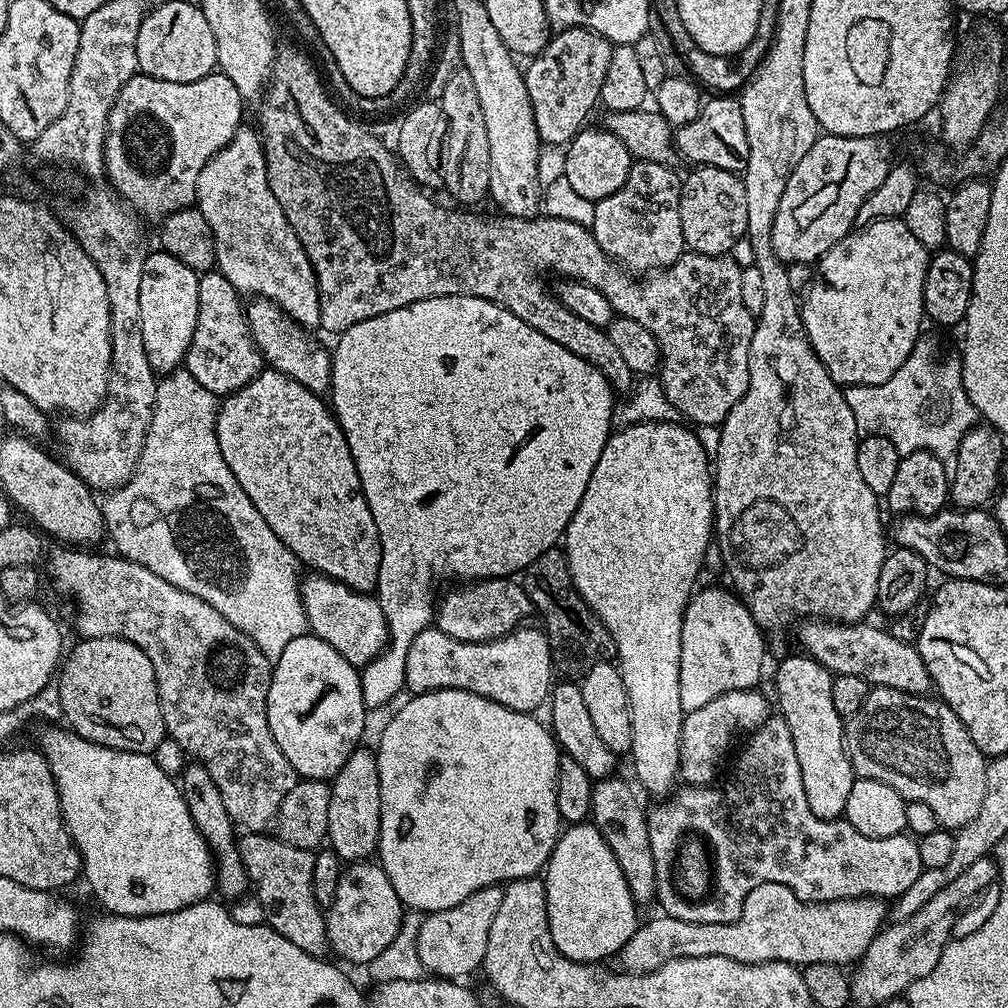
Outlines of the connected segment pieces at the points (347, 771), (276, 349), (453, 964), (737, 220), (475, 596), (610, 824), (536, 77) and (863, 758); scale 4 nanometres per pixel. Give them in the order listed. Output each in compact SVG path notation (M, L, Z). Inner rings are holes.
M357 746L342 762L342 770L330 781L330 814L327 843L344 862L364 862L380 843L380 779L376 753L371 747Z
M259 298L247 305L246 317L248 329L256 349L260 351L263 363L275 371L294 378L302 386L312 392L324 394L329 391L332 383L332 357L329 349L319 348L311 340L309 329L301 328L299 324L289 319L278 304Z
M499 884L478 890L466 898L466 902L458 902L458 906L450 906L450 910L438 910L425 915L422 926L418 930L416 949L425 973L436 978L468 978L472 971L479 969L484 962L486 942L490 938L490 922L494 922L494 914L498 914L498 906L502 906L504 888Z
M701 164L691 169L689 176L683 177L680 185L680 213L682 214L682 238L685 249L698 254L723 256L731 253L736 243L745 239L748 231L746 218L746 186L737 173L715 168L709 164Z
M493 578L461 583L461 588L452 588L434 608L434 627L455 640L478 642L497 640L508 636L515 628L525 623L524 616L532 616L534 609L524 592L523 583L512 578Z
M613 774L597 780L592 785L592 814L591 823L596 825L596 829L606 838L606 846L614 850L618 858L618 866L622 866L622 874L626 874L626 886L630 886L630 894L636 899L637 905L652 904L656 899L656 875L654 874L654 854L650 850L650 834L648 833L648 818L645 805L640 805L640 800L636 797L637 789L627 784L624 780L619 780L619 775Z
M562 28L538 55L527 61L528 68L526 64L523 69L524 81L534 110L536 129L545 145L571 144L592 107L597 107L613 47L602 34L589 28Z
M873 687L862 702L862 710L847 717L844 746L859 779L886 782L906 802L926 802L938 814L941 828L959 830L978 818L982 798L986 798L988 764L954 710L943 700Z

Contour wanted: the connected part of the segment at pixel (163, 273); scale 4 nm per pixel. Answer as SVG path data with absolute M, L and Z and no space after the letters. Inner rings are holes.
M162 250L155 251L149 251L144 257L142 286L138 286L138 306L142 309L142 346L146 346L146 358L150 360L153 372L167 374L184 363L184 351L188 349L196 325L200 278L194 270L190 270L190 266L178 262L178 258Z

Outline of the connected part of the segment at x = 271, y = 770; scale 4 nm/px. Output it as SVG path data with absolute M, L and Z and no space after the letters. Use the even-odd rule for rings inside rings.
M72 546L56 547L60 548L54 549L48 556L48 572L52 575L53 582L62 591L69 592L73 602L76 603L76 628L80 631L79 635L84 638L117 636L126 642L134 642L134 646L138 646L138 650L142 650L142 654L146 654L146 658L150 658L150 666L154 666L154 678L158 690L158 702L162 706L165 733L174 742L178 742L178 746L182 746L185 754L191 757L195 763L206 766L206 770L210 772L210 778L214 778L214 786L218 786L218 790L222 794L222 802L226 805L226 814L230 814L233 824L248 832L264 832L267 829L267 824L269 827L275 821L282 798L286 798L286 794L290 794L290 790L294 790L298 779L290 762L286 762L286 754L282 754L282 750L278 750L278 742L274 742L274 734L270 734L270 722L266 718L266 698L268 697L268 687L272 681L270 661L258 650L258 646L254 646L254 642L249 636L242 634L242 630L238 630L238 626L226 622L226 618L222 618L222 614L218 614L218 610L214 610L214 606L202 602L202 598L198 598L194 594L186 594L186 590L178 590L178 586L170 586L170 582L166 582L166 578L158 578L158 574L154 574L154 570L146 570L146 566L133 560L125 560L119 554L99 556L96 550L77 550Z

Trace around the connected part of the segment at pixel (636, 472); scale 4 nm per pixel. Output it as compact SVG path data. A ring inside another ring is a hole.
M643 420L641 424L629 424L627 428L613 431L602 450L602 458L598 458L598 466L594 466L594 474L590 474L590 482L586 485L586 494L582 494L582 502L578 502L578 510L570 518L568 528L562 537L562 551L568 559L568 569L572 575L578 594L590 606L590 610L606 626L616 644L615 659L622 674L622 682L626 682L626 698L630 702L630 722L634 726L634 742L630 759L636 767L636 776L640 779L639 787L653 792L656 798L664 798L677 787L680 774L680 743L682 742L682 726L685 711L682 706L682 690L680 689L680 659L682 658L682 622L688 601L697 587L696 575L704 564L704 555L708 552L708 544L714 540L714 509L712 494L714 491L714 468L710 463L710 455L703 448L697 433L691 427L671 420Z

